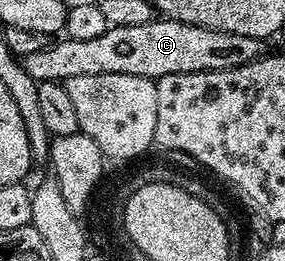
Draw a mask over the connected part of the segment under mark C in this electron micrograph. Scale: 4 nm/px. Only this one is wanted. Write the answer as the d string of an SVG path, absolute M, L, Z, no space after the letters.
M156 17L145 25L125 25L124 27L108 27L101 37L92 37L89 41L60 38L48 42L41 53L29 53L22 56L23 68L39 83L66 81L69 77L89 77L101 73L125 73L146 79L160 79L169 73L201 73L202 71L224 71L237 69L241 65L251 63L264 54L264 44L253 37L241 37L241 33L221 33L217 29L205 29L197 25L182 23L176 19Z

